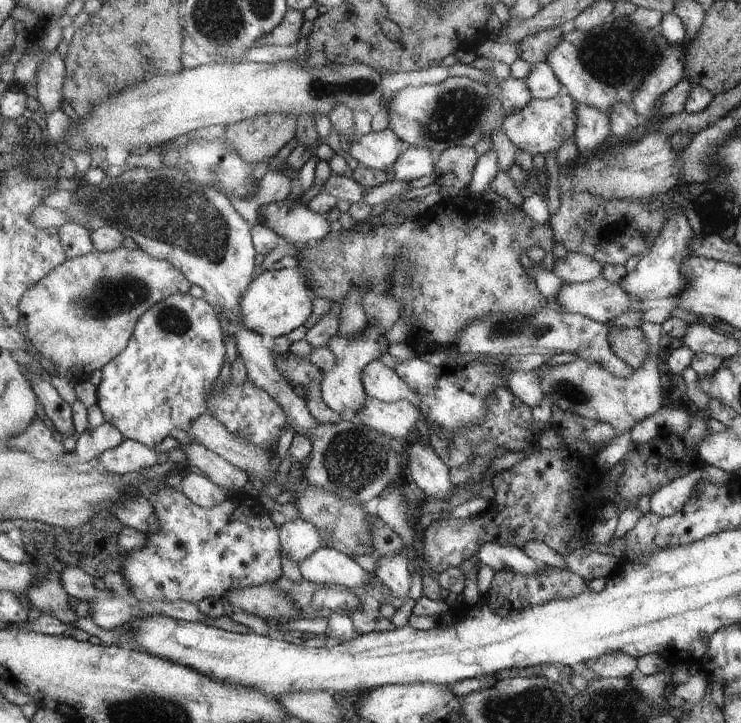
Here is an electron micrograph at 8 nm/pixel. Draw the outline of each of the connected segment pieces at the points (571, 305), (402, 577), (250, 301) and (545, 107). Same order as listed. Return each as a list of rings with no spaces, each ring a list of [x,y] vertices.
[[[602,276],[586,283],[563,283],[558,302],[567,313],[577,313],[598,323],[611,324],[620,314],[645,311],[642,300]]]
[[[407,546],[400,555],[382,555],[377,569],[372,573],[383,586],[393,592],[394,597],[408,599],[411,583],[411,573],[407,568]]]
[[[301,265],[283,270],[268,270],[251,283],[241,299],[239,321],[257,334],[272,337],[287,335],[303,326],[312,314],[313,301],[310,298],[313,280]]]
[[[567,93],[559,94],[552,99],[531,99],[520,111],[507,114],[500,129],[504,135],[516,146],[530,155],[538,155],[558,151],[563,141],[575,139],[577,131],[576,100]]]

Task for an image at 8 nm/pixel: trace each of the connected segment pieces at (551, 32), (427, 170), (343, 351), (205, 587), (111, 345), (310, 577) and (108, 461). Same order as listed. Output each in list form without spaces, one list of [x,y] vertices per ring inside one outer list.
[[[571,21],[562,27],[549,29],[527,37],[519,43],[520,59],[532,64],[545,62],[550,52],[559,46],[564,36],[573,28],[573,22]]]
[[[409,146],[393,165],[389,174],[392,178],[409,184],[423,176],[434,175],[434,168],[432,151]]]
[[[371,321],[369,330],[354,339],[348,339],[342,337],[340,334],[336,334],[328,342],[327,348],[335,357],[335,366],[329,372],[324,372],[324,377],[321,378],[320,389],[324,404],[333,412],[342,416],[344,410],[350,410],[350,412],[356,415],[361,409],[364,409],[369,397],[364,391],[361,375],[364,368],[370,362],[380,358],[382,350],[390,346],[387,342],[386,334],[387,332],[380,337],[378,328]]]
[[[169,485],[154,495],[149,494],[147,498],[159,521],[159,530],[146,535],[147,546],[128,551],[128,555],[122,558],[120,571],[136,599],[182,600],[198,604],[209,597],[220,599],[231,589],[276,583],[283,577],[280,529],[276,528],[270,514],[247,492],[233,494],[222,505],[212,509],[198,507],[176,485]]]
[[[120,249],[97,252],[66,260],[53,269],[42,281],[25,293],[20,301],[21,334],[34,346],[34,353],[40,353],[53,362],[59,377],[86,381],[95,370],[101,370],[121,354],[132,340],[133,331],[145,313],[174,294],[189,293],[192,284],[184,272],[177,270],[170,262],[150,257],[143,249]]]
[[[331,547],[316,550],[307,560],[300,562],[299,567],[303,580],[320,586],[334,585],[354,591],[373,582],[373,576],[354,559]]]
[[[125,439],[119,446],[102,452],[97,460],[108,472],[126,475],[156,465],[158,456],[159,452],[156,449]]]

